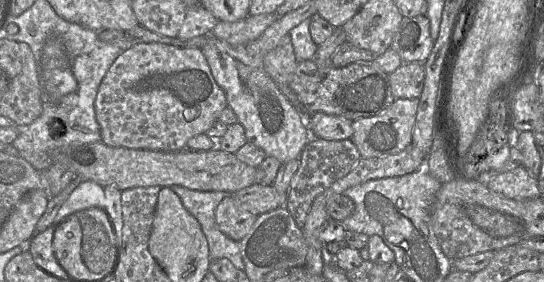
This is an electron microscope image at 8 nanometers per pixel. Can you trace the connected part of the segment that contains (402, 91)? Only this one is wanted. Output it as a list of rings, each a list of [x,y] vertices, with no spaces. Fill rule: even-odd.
[[[403,63],[389,74],[389,84],[395,99],[419,99],[424,85],[423,63]]]

